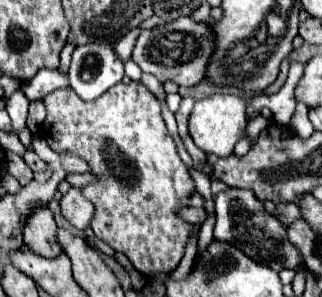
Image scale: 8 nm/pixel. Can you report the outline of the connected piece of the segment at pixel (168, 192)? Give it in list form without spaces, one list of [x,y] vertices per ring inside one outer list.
[[[117,83],[101,95],[99,99],[87,103],[81,101],[75,91],[59,89],[47,95],[45,99],[47,117],[41,125],[39,135],[47,141],[47,145],[57,153],[77,155],[89,163],[91,173],[95,175],[95,185],[81,187],[85,199],[89,199],[95,207],[91,229],[93,233],[111,245],[117,253],[123,253],[131,265],[151,277],[157,273],[171,273],[177,269],[179,261],[185,255],[185,245],[189,237],[195,233],[197,225],[187,223],[179,217],[179,209],[187,207],[191,195],[197,191],[195,181],[189,175],[189,167],[181,161],[175,141],[169,135],[165,121],[161,117],[159,101],[155,95],[141,83]]]

